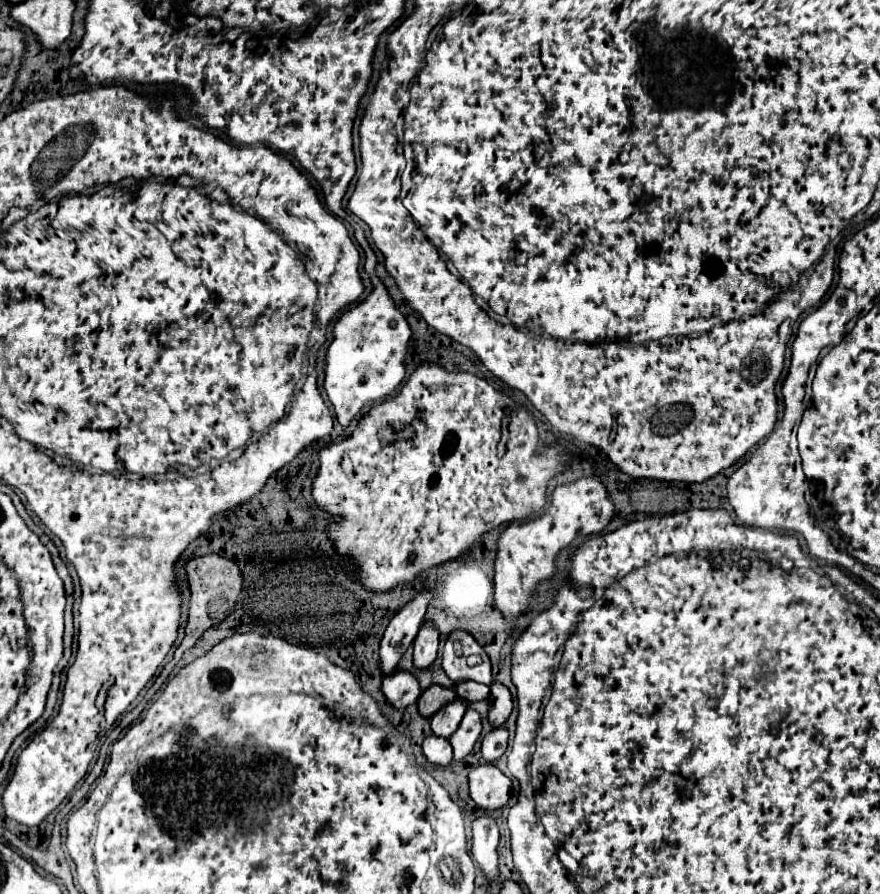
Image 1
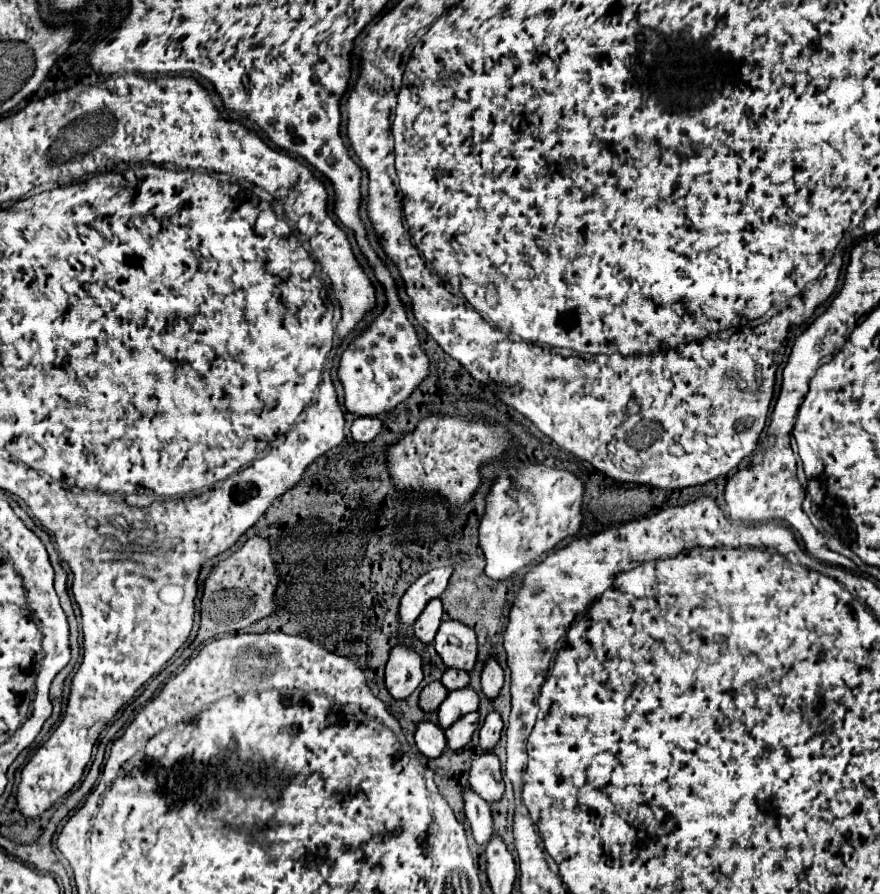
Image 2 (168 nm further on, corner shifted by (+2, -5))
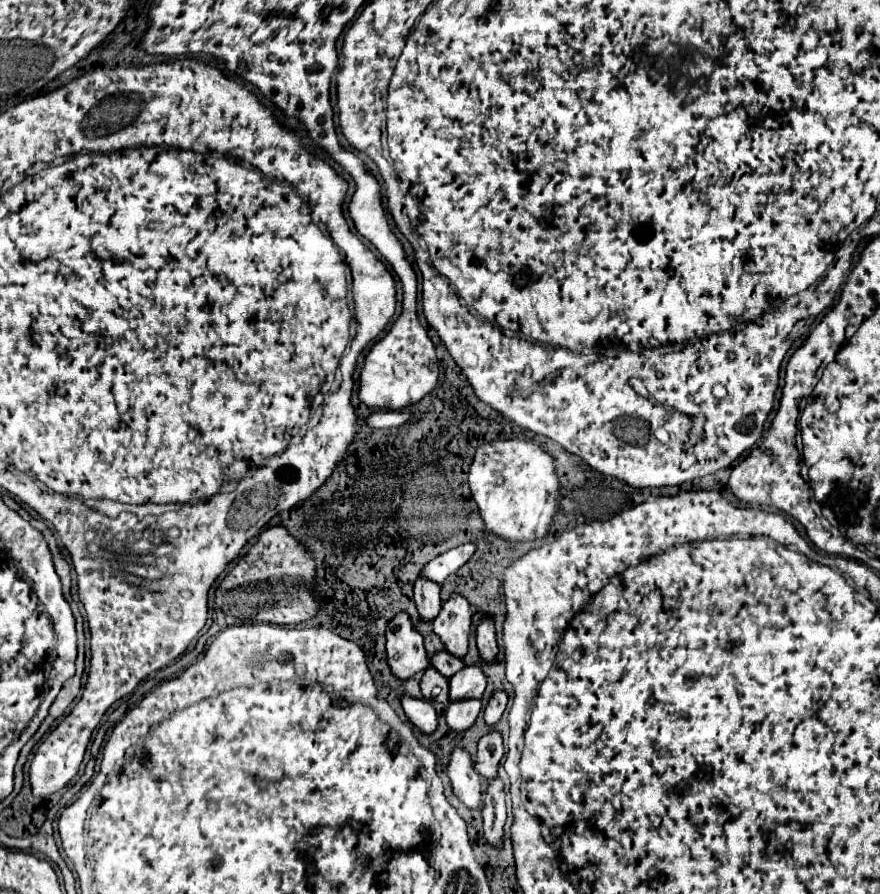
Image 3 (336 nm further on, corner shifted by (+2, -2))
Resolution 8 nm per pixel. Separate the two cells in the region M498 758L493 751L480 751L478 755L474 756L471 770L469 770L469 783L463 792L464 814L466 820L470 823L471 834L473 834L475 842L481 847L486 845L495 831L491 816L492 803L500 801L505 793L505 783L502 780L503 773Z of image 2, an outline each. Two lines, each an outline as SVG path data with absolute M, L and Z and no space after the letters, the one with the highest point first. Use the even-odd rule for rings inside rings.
M480 751L473 757L469 770L469 788L490 804L500 801L504 795L505 783L499 757L493 751Z
M468 785L463 792L463 801L464 814L470 823L471 834L473 834L475 842L483 847L495 831L491 816L492 804L485 802Z

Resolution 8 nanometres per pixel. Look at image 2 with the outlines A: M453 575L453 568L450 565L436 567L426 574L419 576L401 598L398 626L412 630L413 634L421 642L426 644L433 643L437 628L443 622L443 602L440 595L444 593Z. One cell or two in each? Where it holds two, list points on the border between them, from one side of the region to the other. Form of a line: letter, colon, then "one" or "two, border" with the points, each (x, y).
A: two, border (439, 599), (434, 597), (425, 604), (411, 625), (411, 628)

